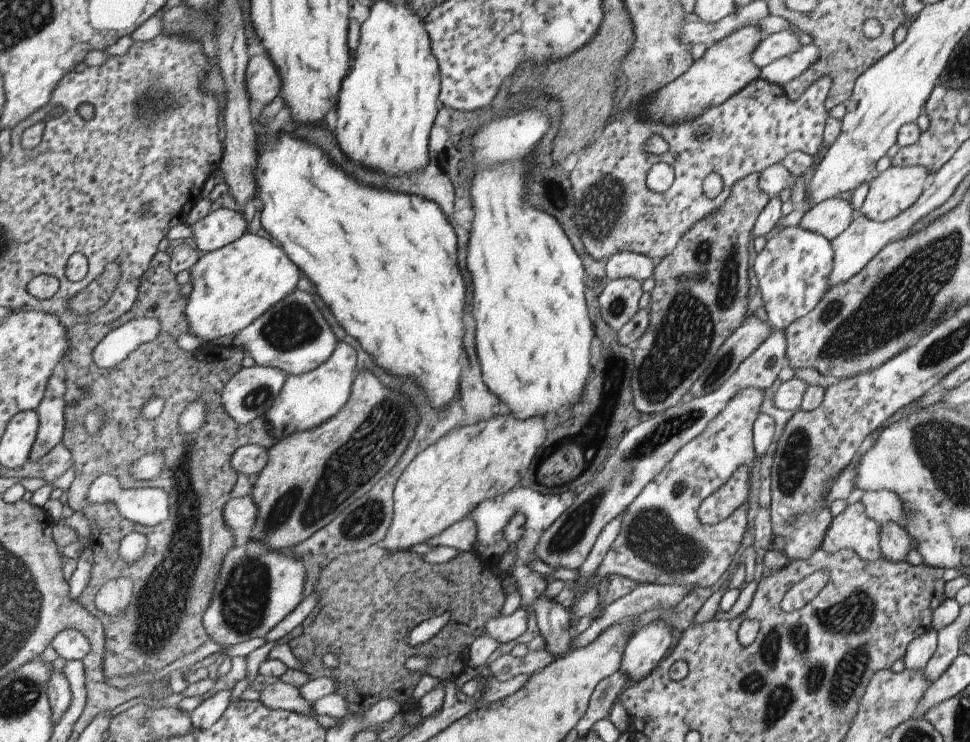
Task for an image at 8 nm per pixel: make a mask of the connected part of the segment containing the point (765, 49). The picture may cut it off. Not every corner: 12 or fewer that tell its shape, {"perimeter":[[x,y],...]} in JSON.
{"perimeter":[[794,30],[771,33],[757,43],[752,61],[761,68],[794,53]]}

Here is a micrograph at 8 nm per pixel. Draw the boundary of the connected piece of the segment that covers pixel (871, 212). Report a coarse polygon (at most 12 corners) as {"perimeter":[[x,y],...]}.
{"perimeter":[[921,165],[888,167],[870,178],[859,214],[892,219],[919,198]]}

